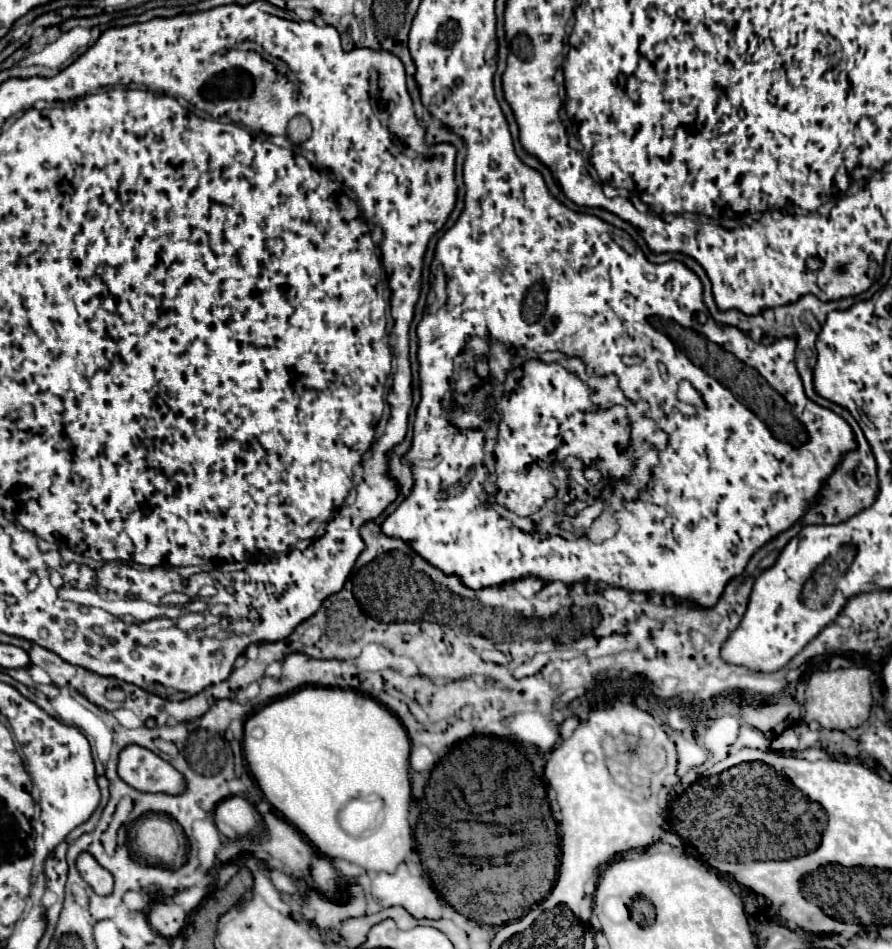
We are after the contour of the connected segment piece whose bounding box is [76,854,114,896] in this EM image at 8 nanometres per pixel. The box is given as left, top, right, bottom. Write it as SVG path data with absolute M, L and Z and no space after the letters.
M80 854L76 866L78 866L80 876L92 886L92 890L96 894L100 894L100 896L112 894L112 888L114 888L112 874L106 868L102 868L90 854Z

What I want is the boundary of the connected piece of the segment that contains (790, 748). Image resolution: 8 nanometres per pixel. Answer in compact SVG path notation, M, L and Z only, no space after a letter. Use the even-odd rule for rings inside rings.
M790 728L784 730L778 738L772 740L772 750L778 750L778 752L794 752L794 750L798 750L798 742L792 742L792 738L790 738Z

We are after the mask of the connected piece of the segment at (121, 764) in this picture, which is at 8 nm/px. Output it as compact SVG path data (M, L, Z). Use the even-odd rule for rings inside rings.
M126 746L118 758L118 776L140 792L182 794L186 790L184 776L158 754L142 746Z

